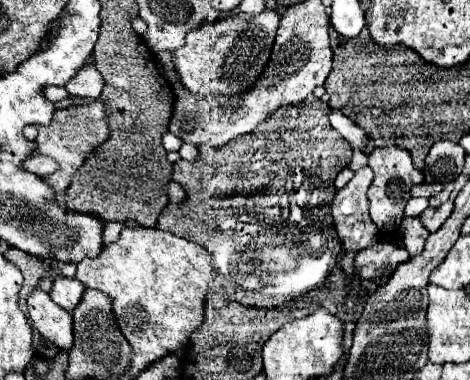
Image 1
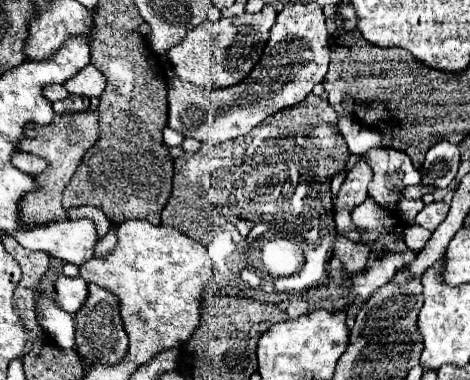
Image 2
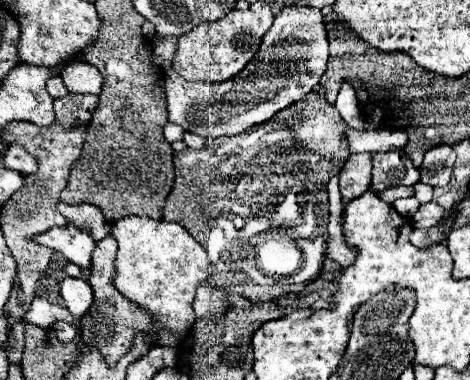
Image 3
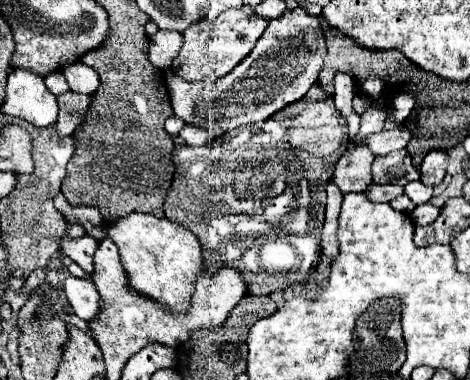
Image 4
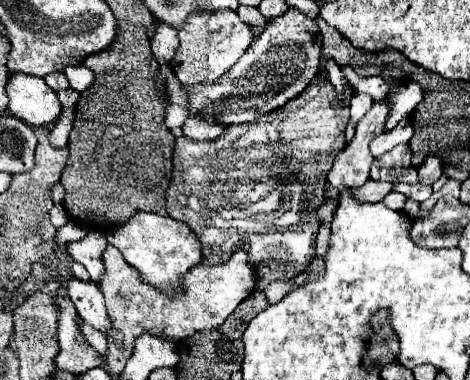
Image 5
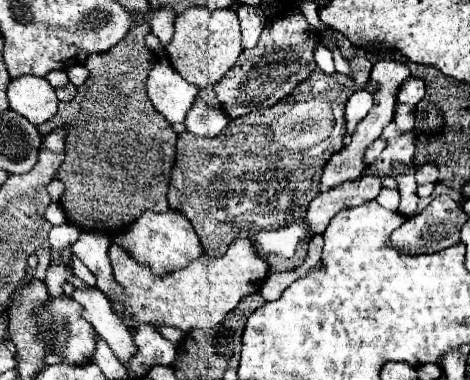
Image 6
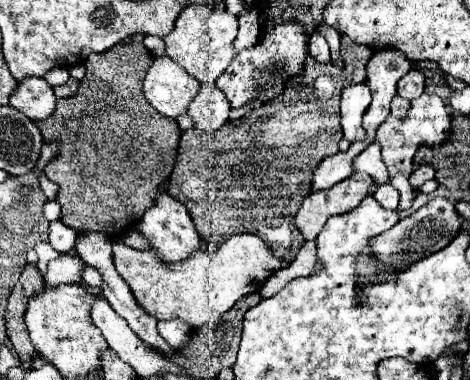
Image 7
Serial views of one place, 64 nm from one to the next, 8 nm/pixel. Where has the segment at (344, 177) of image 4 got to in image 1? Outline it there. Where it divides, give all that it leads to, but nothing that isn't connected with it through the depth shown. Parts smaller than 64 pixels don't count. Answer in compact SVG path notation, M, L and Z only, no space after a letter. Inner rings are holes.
M368 166L360 168L354 172L352 180L336 192L334 200L332 200L332 216L334 216L334 226L336 226L336 232L342 240L342 246L344 246L344 258L342 258L342 268L348 276L354 276L354 252L366 248L366 246L372 246L380 240L380 230L370 222L370 220L360 220L360 216L368 216L368 198L366 198L366 190L368 186L372 184L372 170Z

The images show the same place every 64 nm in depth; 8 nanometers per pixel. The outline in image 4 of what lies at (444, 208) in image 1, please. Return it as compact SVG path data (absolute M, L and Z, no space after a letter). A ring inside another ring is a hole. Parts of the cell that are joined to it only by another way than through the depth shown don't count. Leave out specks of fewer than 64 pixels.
M422 204L422 206L416 206L416 208L414 208L414 212L410 214L410 218L414 220L414 224L426 226L426 224L430 224L432 220L436 220L438 212L440 212L440 210L434 208L434 206L430 206L430 204Z

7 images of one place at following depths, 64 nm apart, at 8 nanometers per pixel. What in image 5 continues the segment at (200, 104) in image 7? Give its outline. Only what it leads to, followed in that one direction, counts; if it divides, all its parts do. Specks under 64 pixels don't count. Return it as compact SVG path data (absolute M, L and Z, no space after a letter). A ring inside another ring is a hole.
M198 114L188 116L186 122L184 122L184 126L182 126L184 136L188 136L192 140L200 140L200 142L214 140L222 132L222 128L224 126L220 126L218 122L204 122L204 118L198 116Z

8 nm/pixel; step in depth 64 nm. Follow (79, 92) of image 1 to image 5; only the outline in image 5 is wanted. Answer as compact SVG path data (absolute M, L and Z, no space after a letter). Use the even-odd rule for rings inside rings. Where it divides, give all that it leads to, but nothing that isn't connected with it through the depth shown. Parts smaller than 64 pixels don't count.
M80 64L80 66L70 66L70 68L66 68L64 74L66 74L70 86L72 86L74 90L78 90L78 92L84 92L84 90L94 82L94 74L92 74L86 66L82 66L82 64Z

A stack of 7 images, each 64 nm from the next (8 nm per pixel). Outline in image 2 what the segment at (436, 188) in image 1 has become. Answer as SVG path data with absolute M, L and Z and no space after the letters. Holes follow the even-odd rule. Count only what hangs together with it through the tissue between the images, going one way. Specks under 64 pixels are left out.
M418 184L418 186L408 186L402 190L402 198L422 198L422 194L426 192L434 192L432 186L424 186L424 184Z

